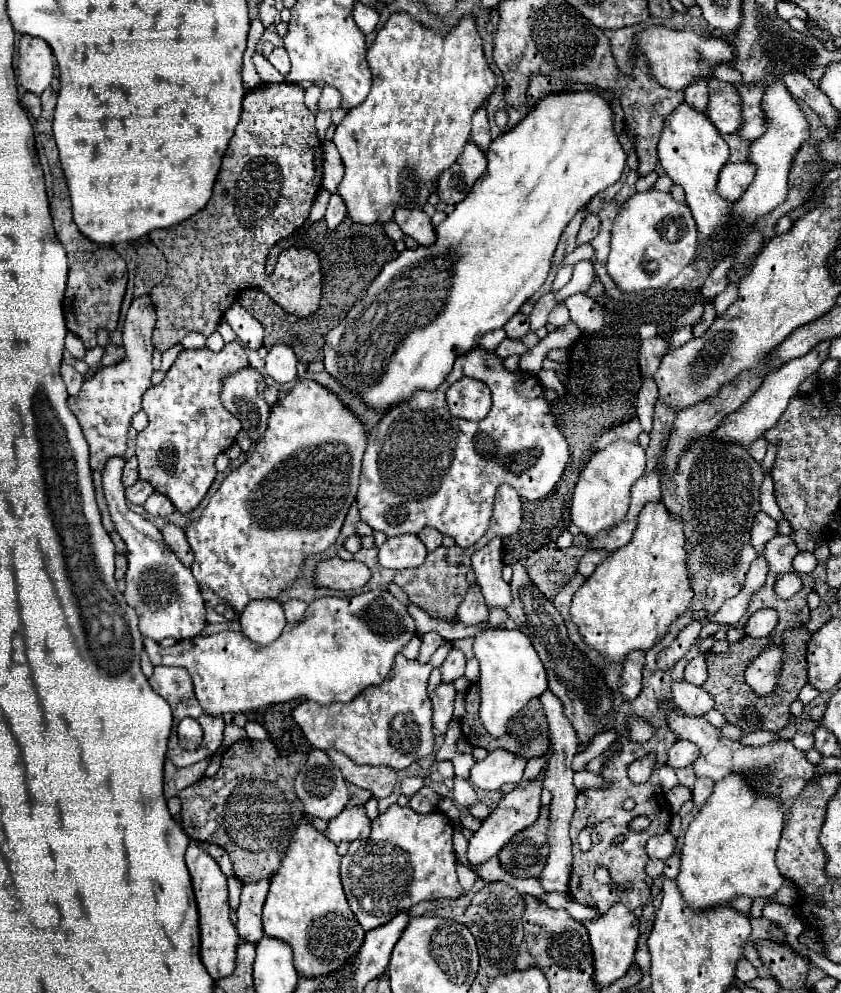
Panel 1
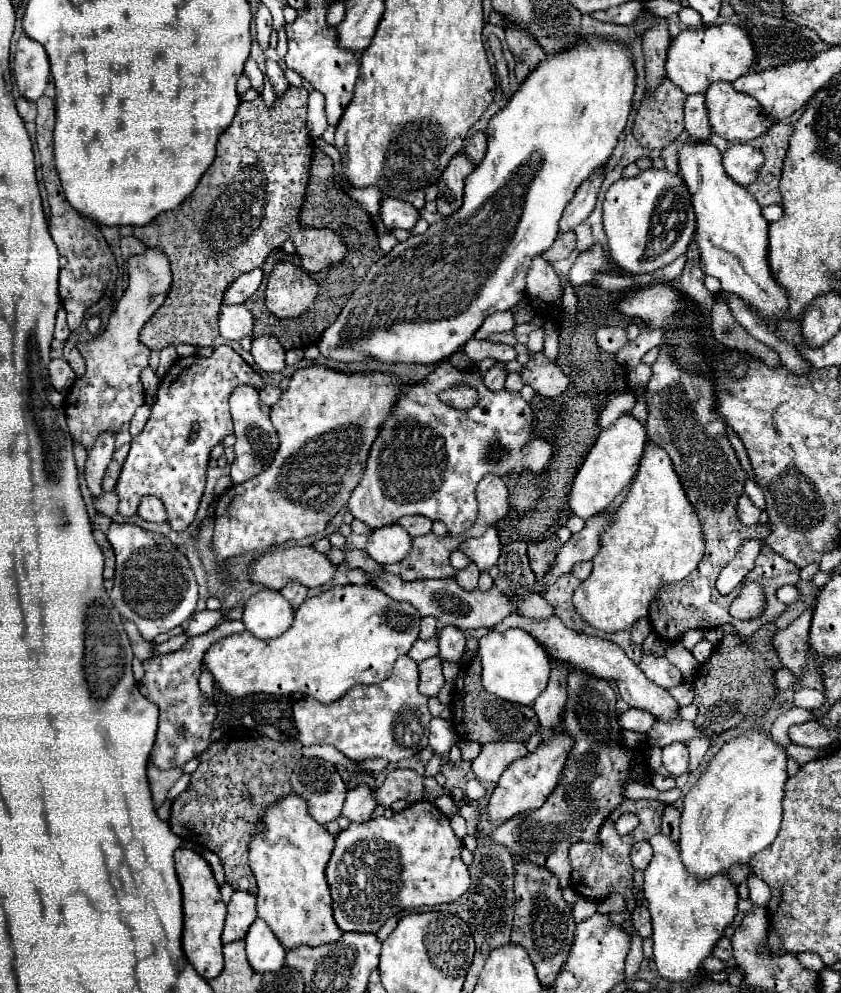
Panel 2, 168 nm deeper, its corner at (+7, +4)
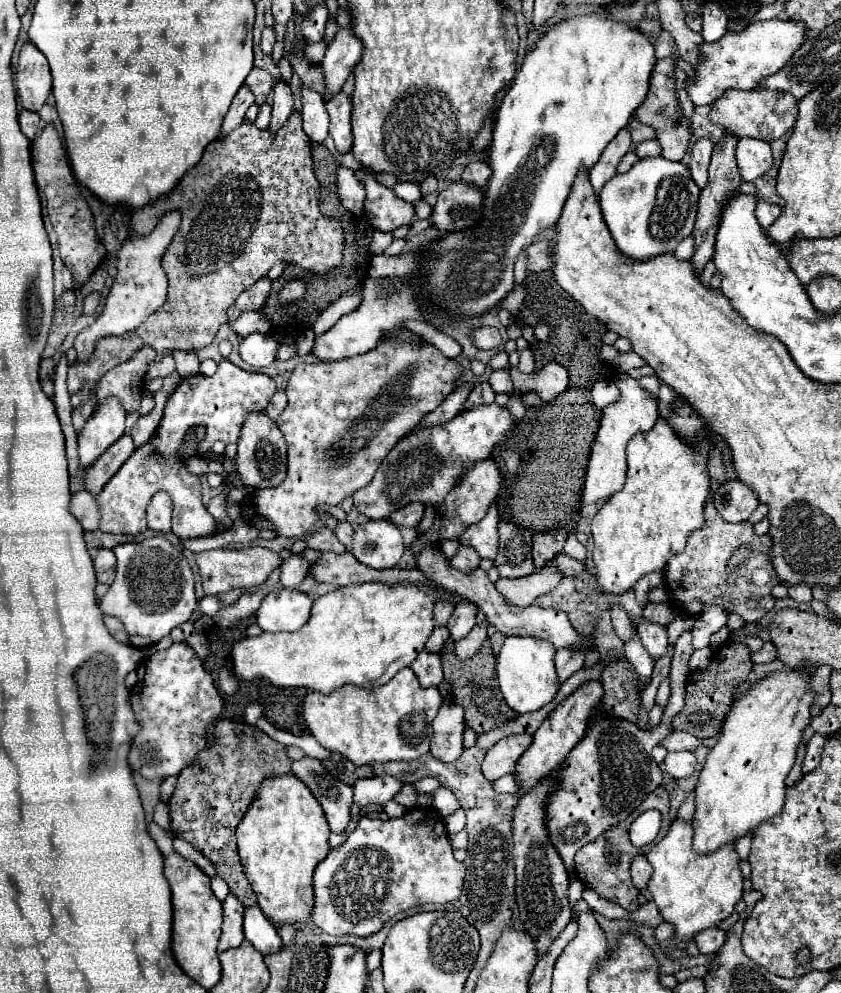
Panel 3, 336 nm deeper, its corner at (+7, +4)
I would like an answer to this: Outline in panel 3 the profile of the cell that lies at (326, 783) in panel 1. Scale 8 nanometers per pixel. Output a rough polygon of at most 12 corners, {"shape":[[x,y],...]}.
{"shape":[[318,758],[292,764],[292,774],[322,804],[330,830],[346,830],[352,788]]}

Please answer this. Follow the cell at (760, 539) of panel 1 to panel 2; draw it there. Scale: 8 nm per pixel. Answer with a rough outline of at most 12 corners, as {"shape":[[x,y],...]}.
{"shape":[[746,494],[738,498],[736,512],[744,526],[758,524],[760,510]]}

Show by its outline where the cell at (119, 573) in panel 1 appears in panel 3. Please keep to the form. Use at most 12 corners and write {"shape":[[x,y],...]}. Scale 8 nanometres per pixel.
{"shape":[[100,548],[94,566],[98,582],[112,584],[116,574],[116,556]]}

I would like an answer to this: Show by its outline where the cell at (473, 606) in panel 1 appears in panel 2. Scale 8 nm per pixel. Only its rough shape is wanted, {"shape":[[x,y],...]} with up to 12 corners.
{"shape":[[470,562],[454,578],[464,590],[478,586],[476,564]]}

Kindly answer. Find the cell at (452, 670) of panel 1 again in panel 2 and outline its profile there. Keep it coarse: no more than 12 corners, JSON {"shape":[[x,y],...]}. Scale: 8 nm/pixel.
{"shape":[[446,626],[438,634],[440,658],[458,662],[466,644],[464,630]]}

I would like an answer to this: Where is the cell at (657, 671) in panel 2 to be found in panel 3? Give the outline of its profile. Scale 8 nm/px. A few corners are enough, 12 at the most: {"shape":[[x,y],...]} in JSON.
{"shape":[[640,620],[638,636],[650,658],[668,652],[666,628]]}

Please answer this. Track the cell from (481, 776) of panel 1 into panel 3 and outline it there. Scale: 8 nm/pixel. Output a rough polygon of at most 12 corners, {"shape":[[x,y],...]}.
{"shape":[[530,734],[498,740],[482,762],[494,782],[514,772],[516,760],[532,744]]}

